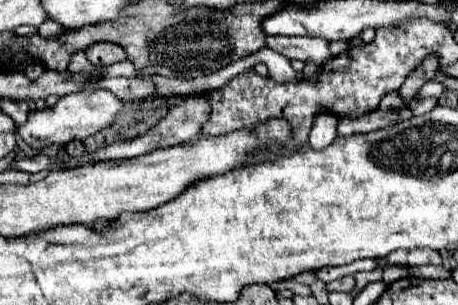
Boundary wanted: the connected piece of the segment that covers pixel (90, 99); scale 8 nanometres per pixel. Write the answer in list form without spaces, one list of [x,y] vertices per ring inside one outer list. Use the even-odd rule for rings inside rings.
[[[94,90],[94,92],[76,92],[62,96],[54,108],[46,108],[42,112],[30,112],[30,118],[24,126],[18,126],[16,132],[24,138],[24,142],[32,148],[44,148],[50,144],[68,144],[72,140],[86,140],[94,136],[102,128],[114,124],[116,116],[122,112],[124,102],[116,98],[108,90]]]

